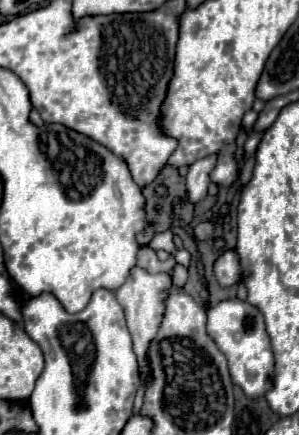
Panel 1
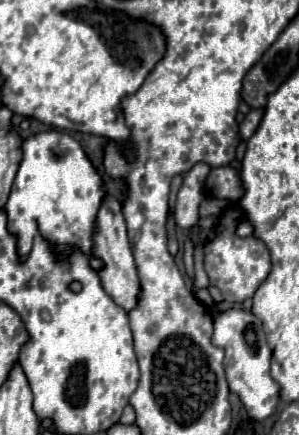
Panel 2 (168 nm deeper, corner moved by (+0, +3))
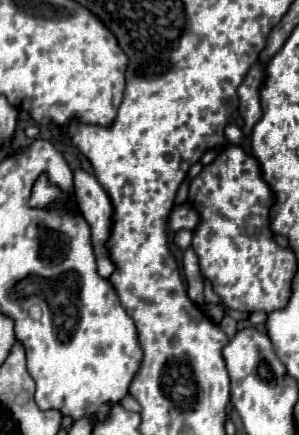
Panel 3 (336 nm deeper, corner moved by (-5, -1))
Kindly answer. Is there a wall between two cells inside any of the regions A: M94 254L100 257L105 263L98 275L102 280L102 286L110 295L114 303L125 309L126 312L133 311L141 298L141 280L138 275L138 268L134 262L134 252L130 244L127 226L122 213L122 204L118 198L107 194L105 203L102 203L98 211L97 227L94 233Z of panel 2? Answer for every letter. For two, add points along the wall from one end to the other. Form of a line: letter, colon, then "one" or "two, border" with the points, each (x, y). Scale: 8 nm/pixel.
A: one

